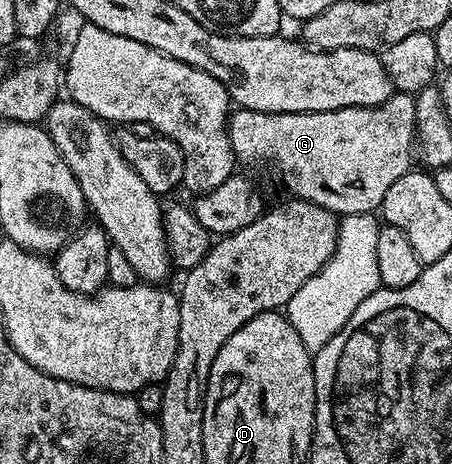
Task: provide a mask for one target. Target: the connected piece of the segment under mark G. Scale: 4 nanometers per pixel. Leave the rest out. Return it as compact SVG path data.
M392 91L385 102L377 106L349 106L328 112L258 112L236 107L234 119L251 123L251 145L235 144L235 155L240 161L251 160L255 164L275 164L285 187L297 200L308 200L342 218L375 212L389 191L389 186L412 171L411 156L416 155L415 96L410 92Z

